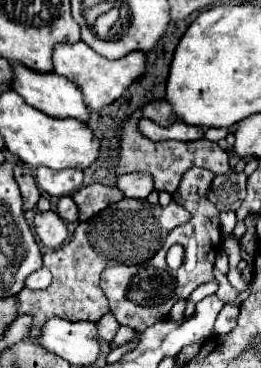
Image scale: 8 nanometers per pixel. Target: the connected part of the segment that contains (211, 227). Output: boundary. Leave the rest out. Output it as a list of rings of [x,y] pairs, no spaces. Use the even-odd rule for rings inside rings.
[[[192,168],[182,176],[182,182],[174,192],[174,200],[192,214],[192,220],[188,224],[174,228],[164,248],[152,260],[136,266],[114,266],[102,272],[100,288],[104,290],[110,302],[110,312],[116,316],[116,320],[122,326],[130,326],[132,330],[142,332],[144,328],[160,320],[166,320],[174,302],[186,300],[200,284],[210,282],[214,278],[212,268],[214,268],[216,252],[220,250],[222,244],[222,232],[218,218],[220,212],[216,210],[216,206],[208,202],[210,180],[212,180],[212,172],[204,168]],[[174,242],[184,246],[184,262],[178,270],[170,270],[166,264],[166,252],[170,246],[174,246]]]

